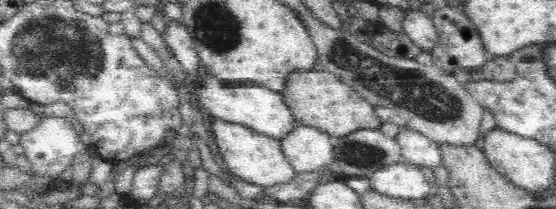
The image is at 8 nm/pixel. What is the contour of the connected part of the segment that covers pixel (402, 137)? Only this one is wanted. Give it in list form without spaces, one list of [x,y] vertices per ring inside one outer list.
[[[405,125],[400,128],[395,139],[401,146],[404,161],[428,169],[441,165],[440,145],[424,134]]]

